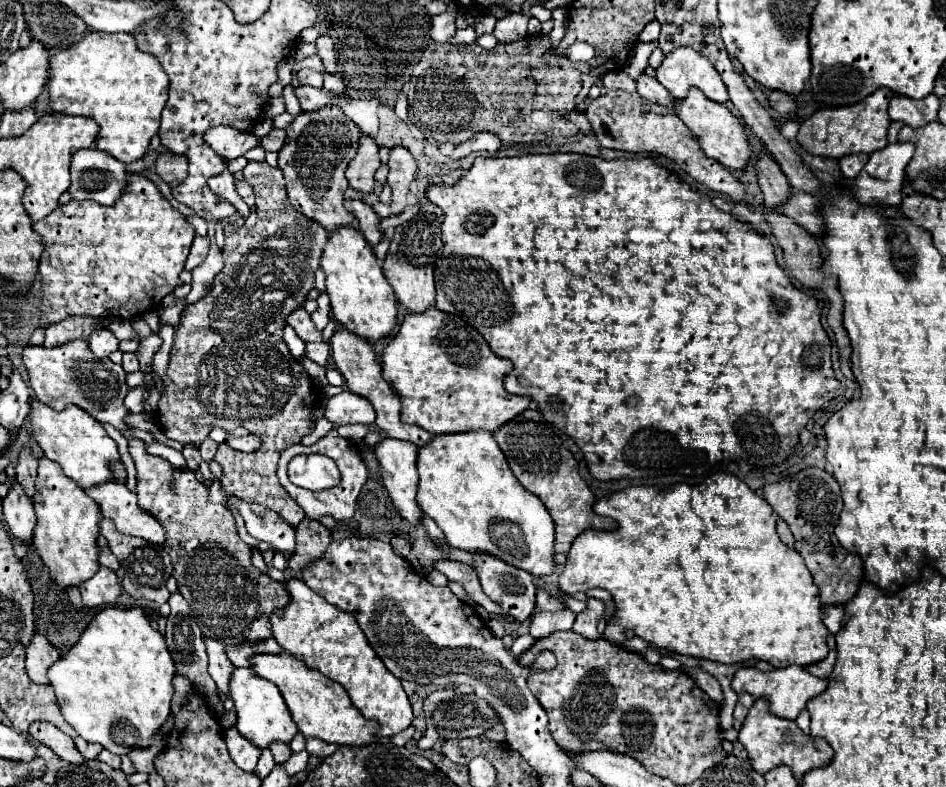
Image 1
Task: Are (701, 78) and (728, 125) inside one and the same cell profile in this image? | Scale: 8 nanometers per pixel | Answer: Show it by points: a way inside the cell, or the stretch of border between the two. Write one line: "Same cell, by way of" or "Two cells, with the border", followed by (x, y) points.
Two cells, with the border (675, 99), (682, 99), (686, 96), (688, 90), (695, 86), (710, 100), (724, 103)

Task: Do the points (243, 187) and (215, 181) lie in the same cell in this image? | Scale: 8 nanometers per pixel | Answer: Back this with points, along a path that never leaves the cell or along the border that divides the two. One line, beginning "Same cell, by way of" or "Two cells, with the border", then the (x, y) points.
Two cells, with the border (235, 180), (235, 188), (237, 194), (244, 200), (245, 204), (247, 204), (247, 206), (251, 208)

